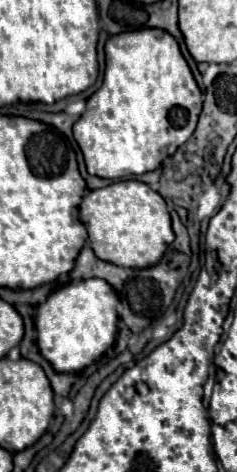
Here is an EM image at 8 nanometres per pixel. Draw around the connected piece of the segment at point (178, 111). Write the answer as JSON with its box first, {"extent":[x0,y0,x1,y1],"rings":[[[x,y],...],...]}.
{"extent":[73,28,201,180],"rings":[[[143,28],[143,30],[123,32],[123,34],[111,36],[111,38],[107,40],[107,44],[105,44],[105,56],[107,56],[107,58],[105,58],[107,66],[105,66],[103,86],[87,100],[87,110],[83,112],[83,116],[81,116],[81,118],[75,122],[75,126],[73,126],[75,140],[77,140],[83,156],[85,156],[87,172],[89,172],[89,174],[95,174],[95,176],[99,176],[99,178],[111,178],[111,180],[113,180],[113,178],[125,178],[125,176],[137,176],[137,174],[151,172],[151,170],[159,168],[161,162],[163,162],[167,156],[175,154],[175,150],[177,150],[181,144],[185,144],[185,142],[189,140],[189,136],[193,134],[193,130],[195,130],[195,126],[197,126],[197,118],[199,118],[199,114],[201,114],[201,90],[199,90],[199,86],[197,86],[197,82],[195,82],[195,78],[193,78],[193,74],[191,74],[191,70],[189,70],[183,54],[181,54],[181,50],[179,50],[179,44],[177,44],[175,38],[173,38],[169,32],[165,32],[165,30]]]}

